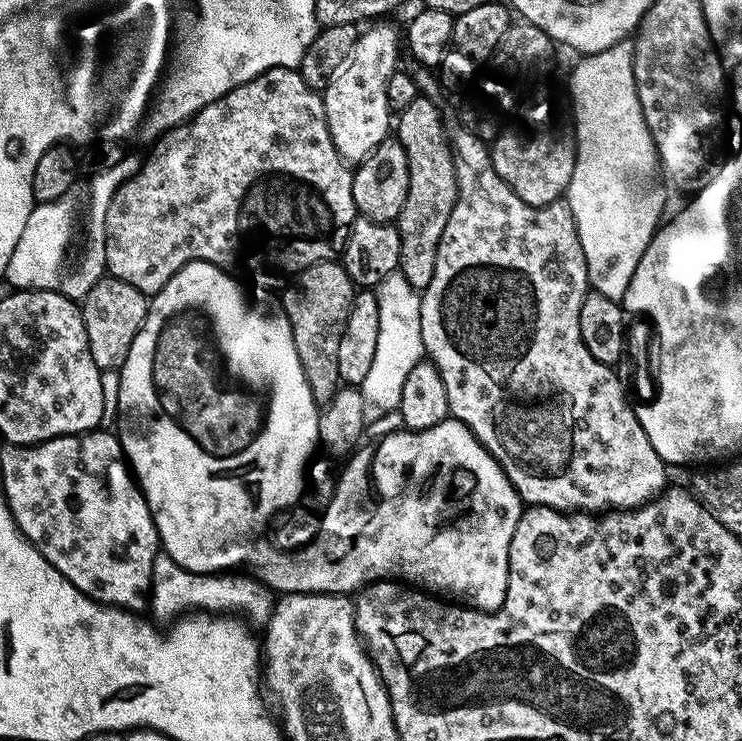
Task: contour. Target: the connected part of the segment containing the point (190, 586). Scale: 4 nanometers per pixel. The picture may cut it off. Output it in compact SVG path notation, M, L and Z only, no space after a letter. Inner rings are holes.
M157 554L152 571L150 612L152 608L153 614L151 613L151 615L164 626L171 625L177 618L193 612L243 614L248 617L254 615L263 606L265 592L264 585L251 574L237 574L232 570L191 572L178 566L178 562L174 562L174 558ZM240 612L245 612L245 614Z

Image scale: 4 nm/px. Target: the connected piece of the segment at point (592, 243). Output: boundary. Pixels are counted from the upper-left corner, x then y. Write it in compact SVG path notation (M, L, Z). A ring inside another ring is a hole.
M628 42L615 44L613 48L607 48L601 52L581 55L577 60L580 61L573 66L572 73L568 76L568 92L572 95L570 115L574 121L576 161L574 162L574 174L568 183L566 203L576 223L578 238L582 242L582 254L586 254L586 270L588 271L589 285L595 291L602 293L607 300L623 301L626 290L630 286L630 278L634 278L634 270L638 270L638 262L642 258L646 246L652 241L652 235L656 233L657 228L662 223L660 215L664 212L664 192L660 189L662 180L658 175L656 144L652 141L652 135L646 126L646 118L642 114L642 106L638 102L638 90L634 82L634 66L632 65L632 44Z

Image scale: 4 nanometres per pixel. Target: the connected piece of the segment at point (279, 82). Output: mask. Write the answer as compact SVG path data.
M271 68L258 78L230 90L222 98L218 98L206 106L190 120L169 128L163 136L151 145L152 153L143 157L138 174L130 178L114 194L110 202L110 210L106 210L104 223L104 244L106 246L107 271L111 275L122 278L122 282L130 282L138 290L146 294L155 294L182 270L182 266L191 260L205 260L241 277L249 276L256 284L264 288L279 289L289 278L304 268L314 266L323 260L335 260L343 253L352 223L357 218L354 206L354 190L352 189L353 169L347 160L343 160L330 138L330 126L326 122L326 106L323 95L311 88L299 71L294 68Z

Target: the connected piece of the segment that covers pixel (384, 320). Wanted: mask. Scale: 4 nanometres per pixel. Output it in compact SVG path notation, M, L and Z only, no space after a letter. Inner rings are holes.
M397 270L379 284L375 294L380 303L378 350L374 350L374 363L366 373L366 382L358 387L366 398L369 409L395 413L400 406L406 378L410 378L410 370L414 370L416 363L425 355L420 325L421 293L412 288L410 282L406 282L404 275Z

